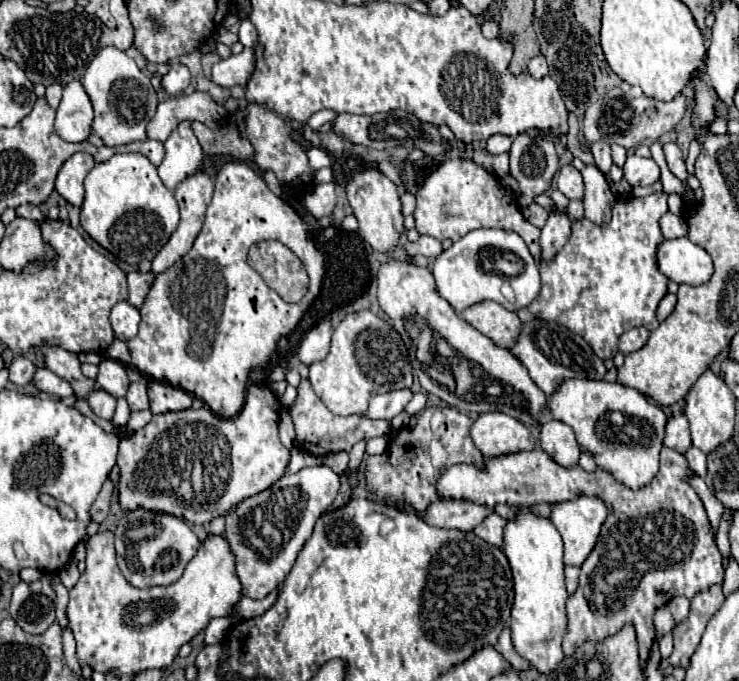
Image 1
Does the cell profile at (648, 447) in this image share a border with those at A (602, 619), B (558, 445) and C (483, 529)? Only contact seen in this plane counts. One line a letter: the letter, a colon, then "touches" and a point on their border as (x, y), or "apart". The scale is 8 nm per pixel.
A: touches (624, 483)
B: touches (571, 429)
C: apart

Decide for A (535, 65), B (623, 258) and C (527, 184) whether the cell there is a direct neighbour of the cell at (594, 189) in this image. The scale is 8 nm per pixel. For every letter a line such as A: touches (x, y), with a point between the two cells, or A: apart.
A: apart
B: touches (607, 220)
C: apart

